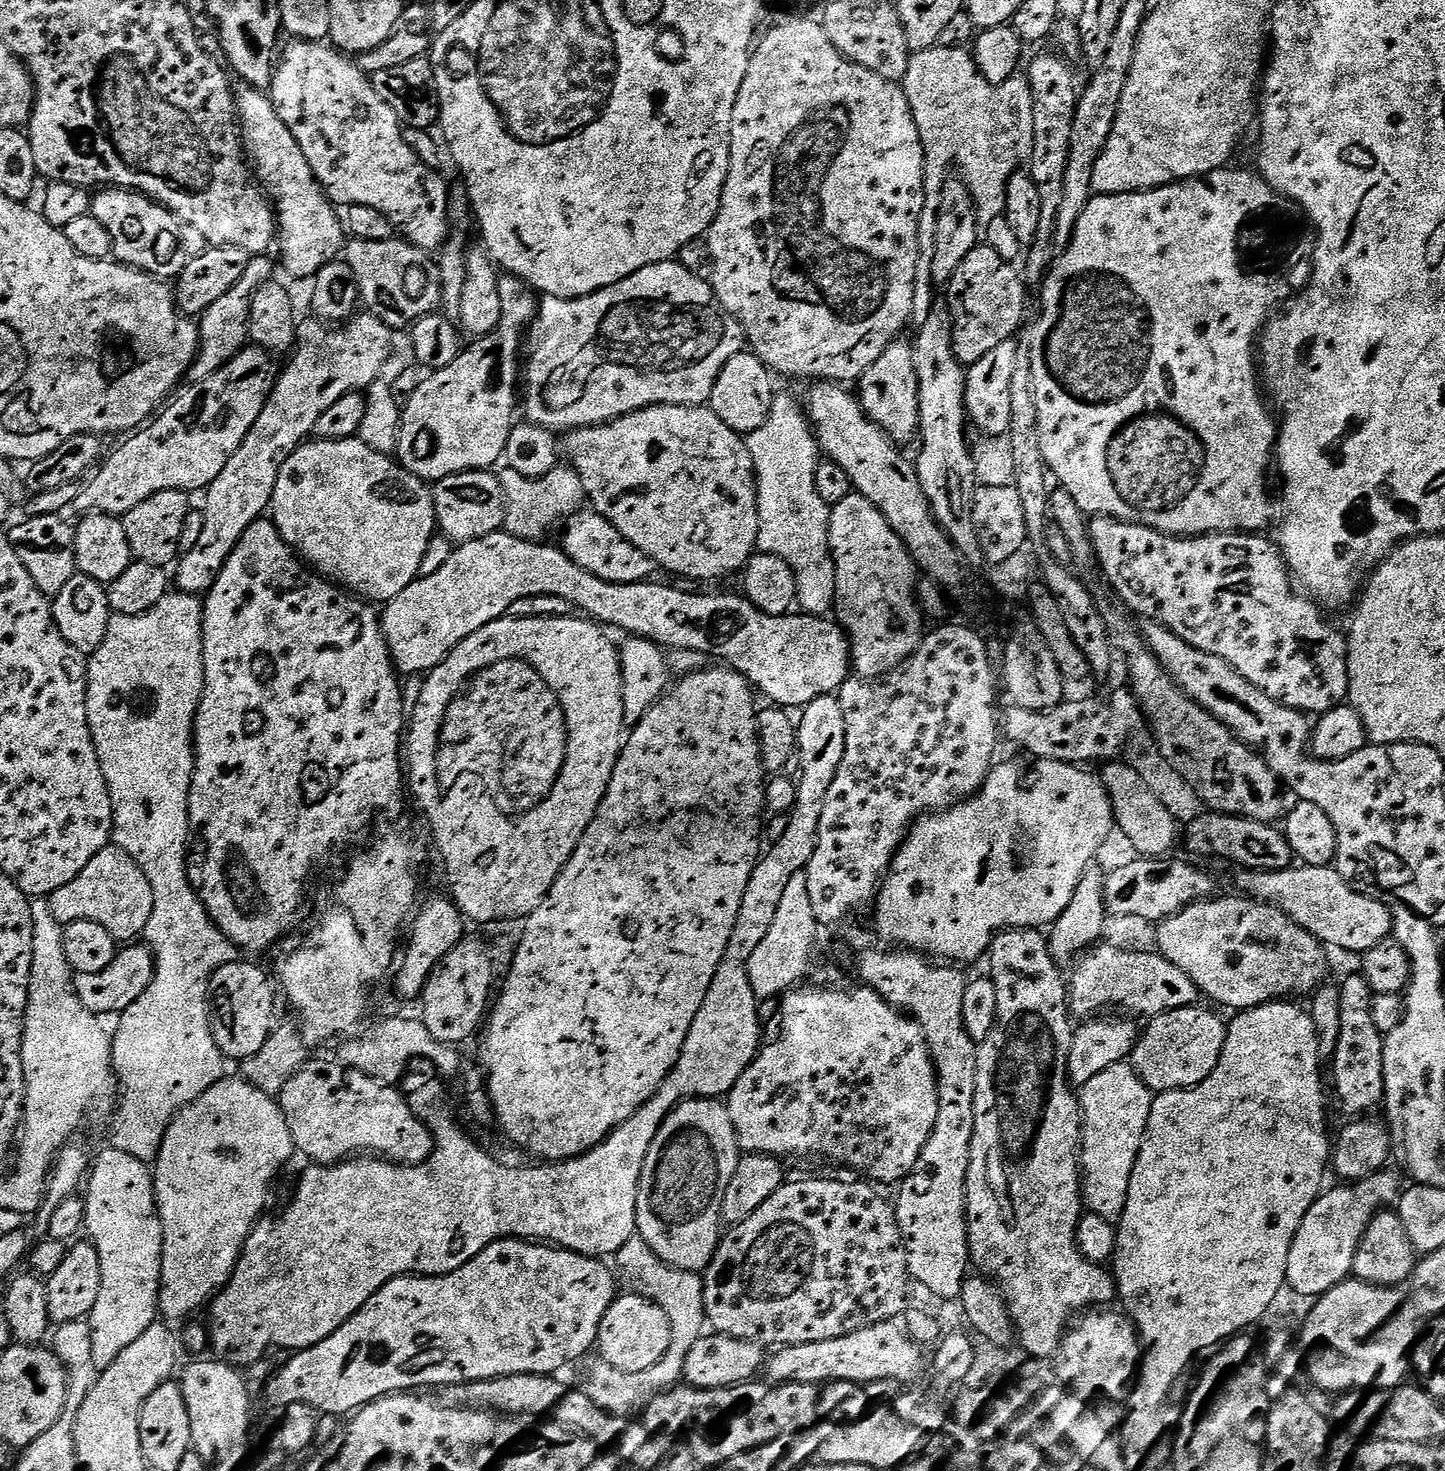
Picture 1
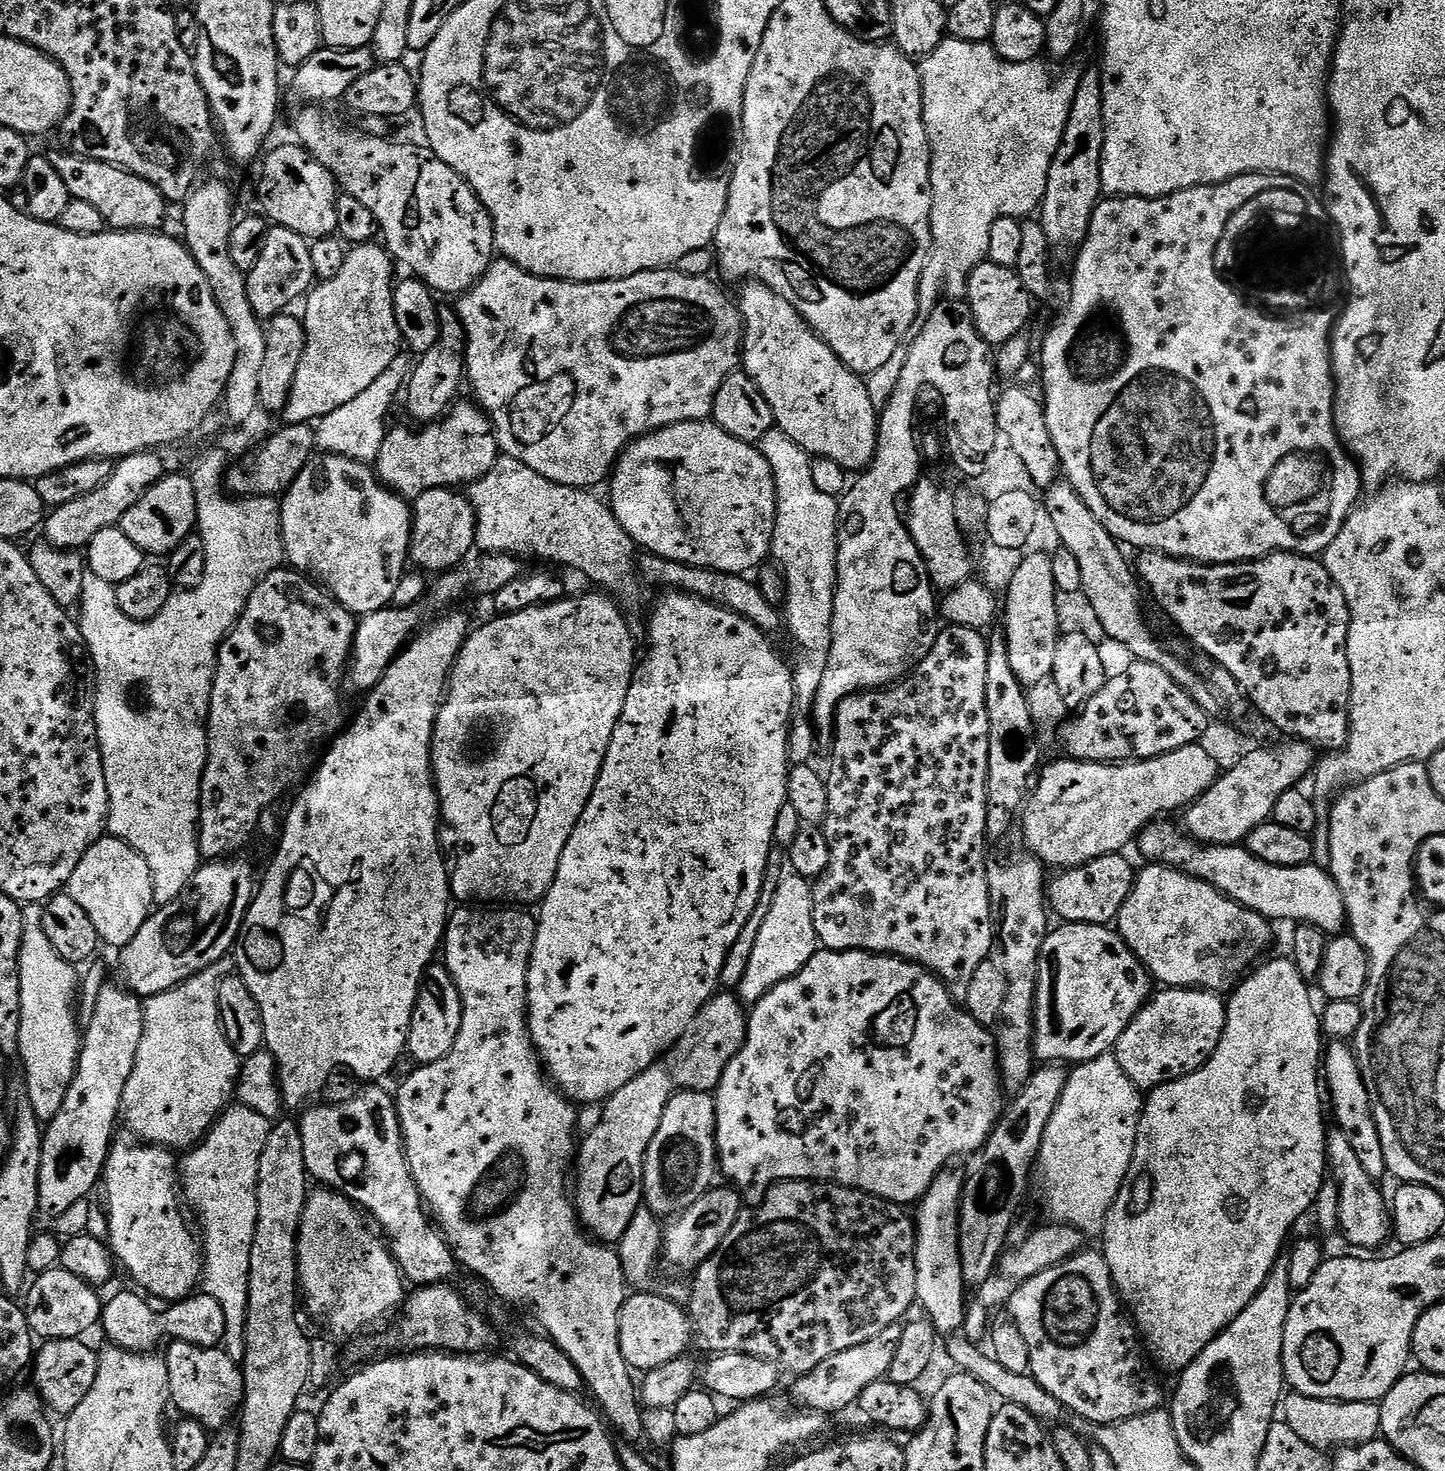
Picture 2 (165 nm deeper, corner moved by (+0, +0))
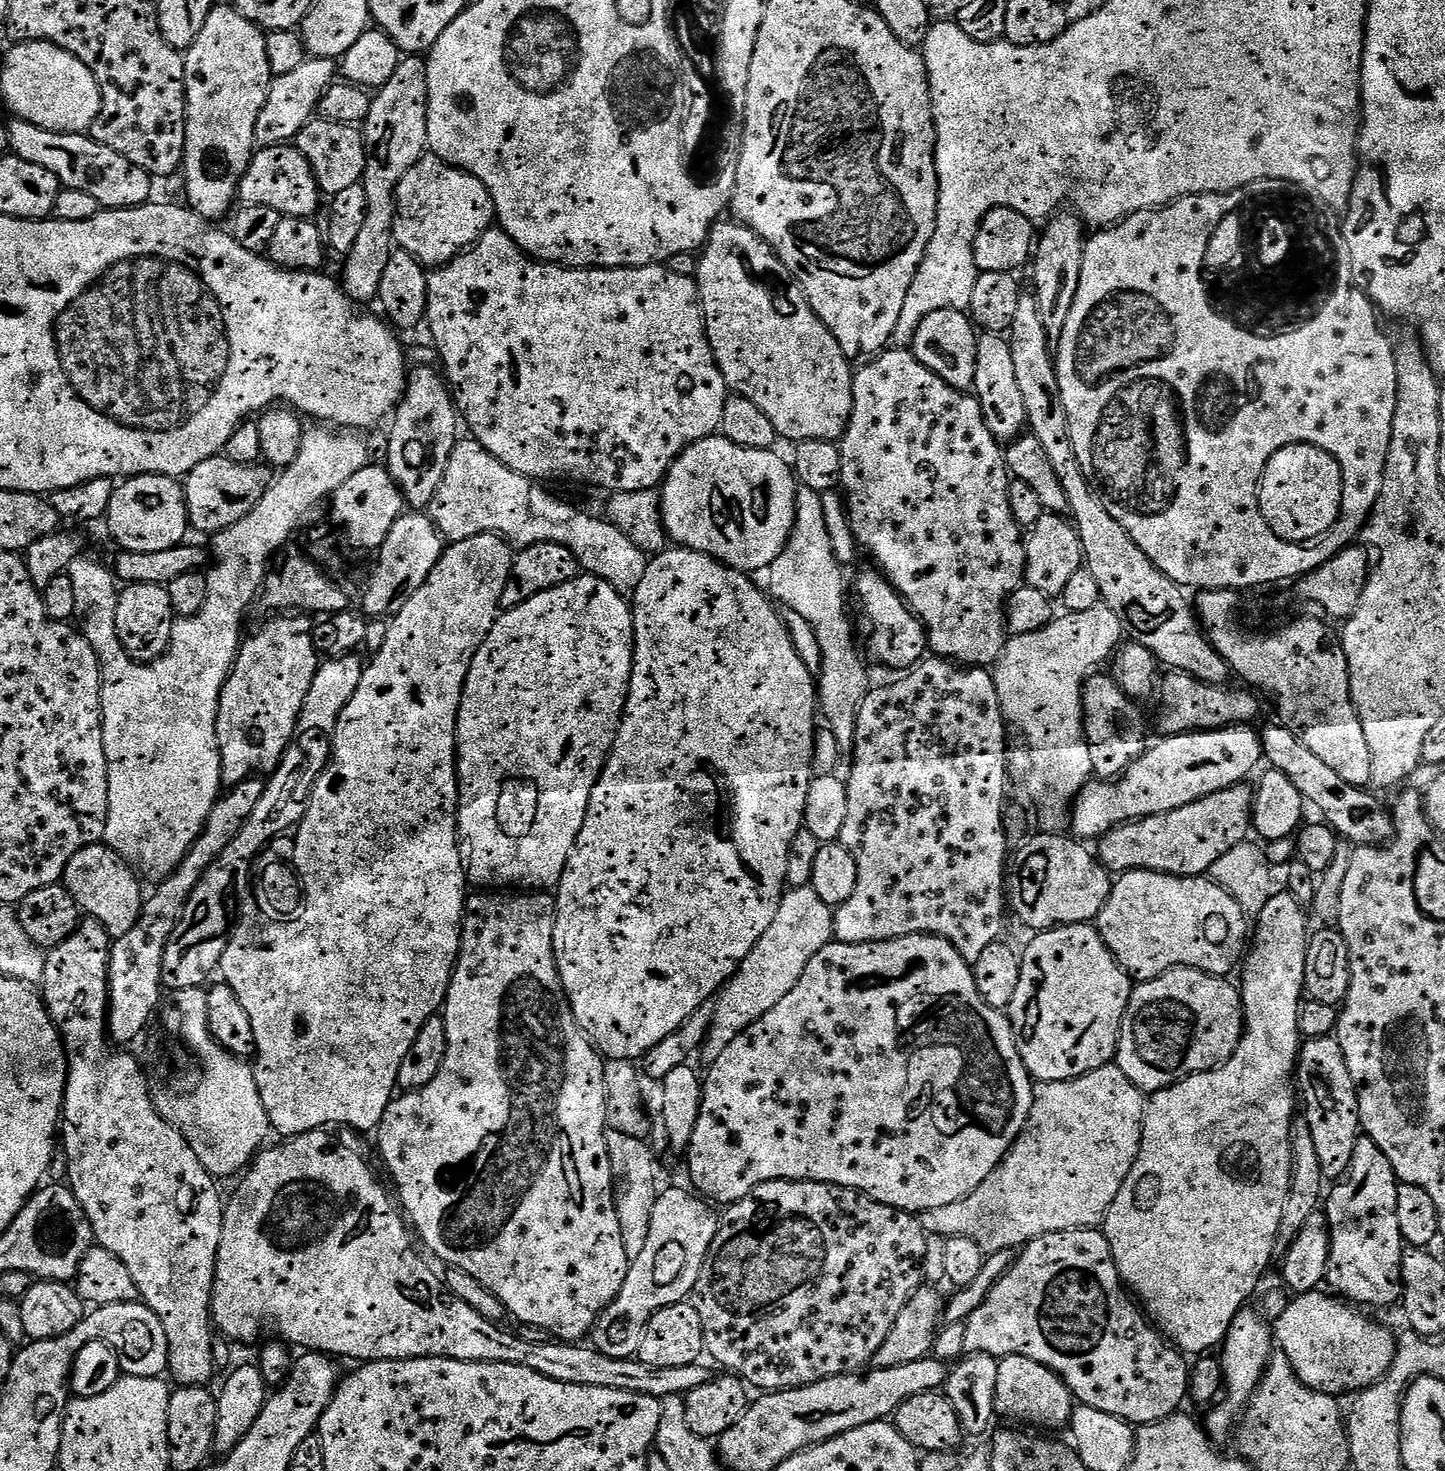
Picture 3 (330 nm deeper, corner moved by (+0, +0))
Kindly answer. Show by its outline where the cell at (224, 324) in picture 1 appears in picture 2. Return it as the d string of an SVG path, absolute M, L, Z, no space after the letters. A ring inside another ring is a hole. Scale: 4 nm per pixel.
M269 227L268 237L262 248L262 258L258 258L247 277L250 306L254 306L261 321L268 322L273 316L287 313L291 309L288 307L296 299L299 301L307 297L316 280L312 244L302 234L289 228Z

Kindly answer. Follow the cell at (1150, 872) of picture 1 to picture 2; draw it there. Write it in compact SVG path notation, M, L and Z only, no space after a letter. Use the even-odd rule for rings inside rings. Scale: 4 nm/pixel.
M1124 854L1103 856L1089 864L1061 871L1057 875L1060 877L1046 888L1046 900L1051 911L1055 915L1057 912L1061 921L1070 924L1111 925L1120 915L1134 883L1134 868L1132 872L1132 864L1126 857Z

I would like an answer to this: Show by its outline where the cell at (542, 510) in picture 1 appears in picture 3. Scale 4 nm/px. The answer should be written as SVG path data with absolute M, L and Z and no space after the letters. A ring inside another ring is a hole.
M475 438L467 439L457 439L450 462L446 462L446 474L442 474L442 486L438 486L426 509L448 544L457 544L487 532L503 536L516 550L554 542L566 546L566 550L578 558L587 575L610 582L610 586L622 594L638 590L649 557L634 546L616 524L607 518L599 520L588 512L575 512L572 508L548 502L547 494L540 489L543 487L510 470L510 466L491 456Z

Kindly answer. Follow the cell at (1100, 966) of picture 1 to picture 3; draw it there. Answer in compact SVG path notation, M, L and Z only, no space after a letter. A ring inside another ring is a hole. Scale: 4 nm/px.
M1091 923L1064 924L1061 928L1040 930L1020 957L1020 977L1014 993L1014 1002L1006 1010L1012 1023L1018 1054L1032 1075L1041 1084L1066 1082L1090 1074L1099 1068L1109 1067L1116 1055L1122 1018L1130 1002L1134 981L1114 958L1114 954L1100 937L1100 929Z

